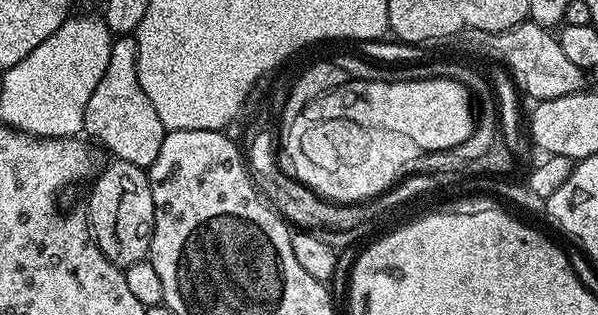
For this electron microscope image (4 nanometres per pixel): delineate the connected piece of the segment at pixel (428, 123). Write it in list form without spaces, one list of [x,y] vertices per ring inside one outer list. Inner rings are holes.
[[[349,80],[330,90],[330,94],[322,94],[322,98],[310,102],[306,110],[308,116],[352,116],[352,120],[360,120],[360,124],[400,128],[400,132],[408,132],[412,140],[420,140],[429,154],[444,152],[447,148],[455,150],[476,129],[472,93],[456,80]]]

